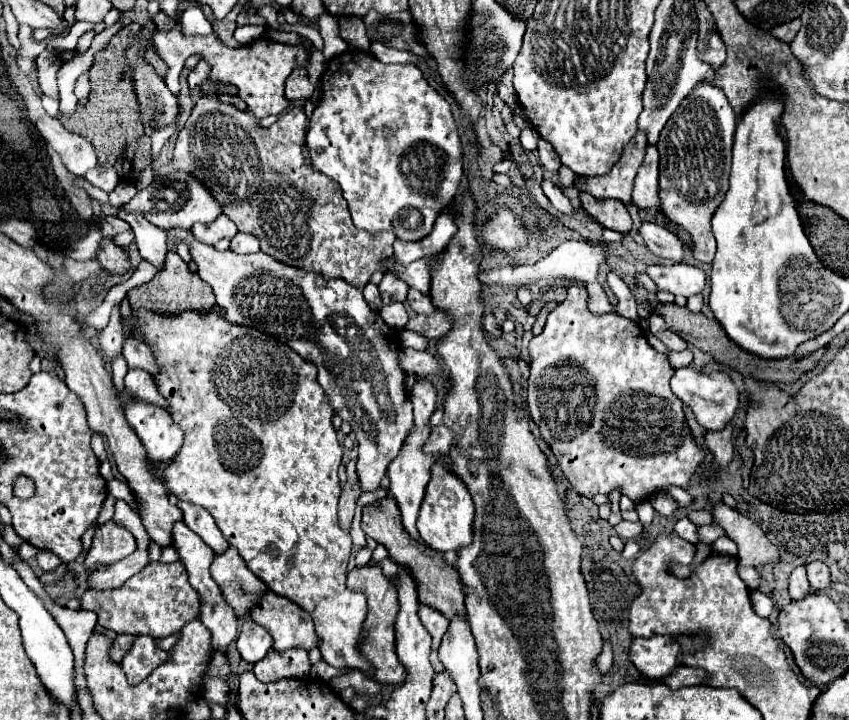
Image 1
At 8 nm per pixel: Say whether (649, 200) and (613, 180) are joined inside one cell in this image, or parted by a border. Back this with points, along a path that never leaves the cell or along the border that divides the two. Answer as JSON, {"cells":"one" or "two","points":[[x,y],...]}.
{"cells":"two","points":[[632,202],[635,176],[639,166],[643,163],[648,145]]}

